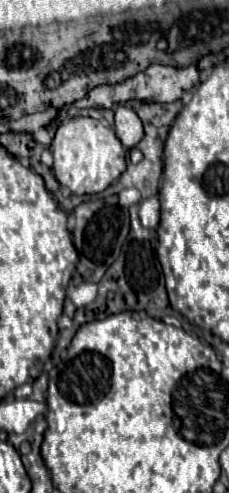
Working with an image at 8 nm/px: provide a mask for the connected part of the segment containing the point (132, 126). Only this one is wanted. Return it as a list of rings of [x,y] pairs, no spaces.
[[[125,105],[115,109],[115,135],[127,149],[135,147],[143,139],[143,123],[133,109]]]

